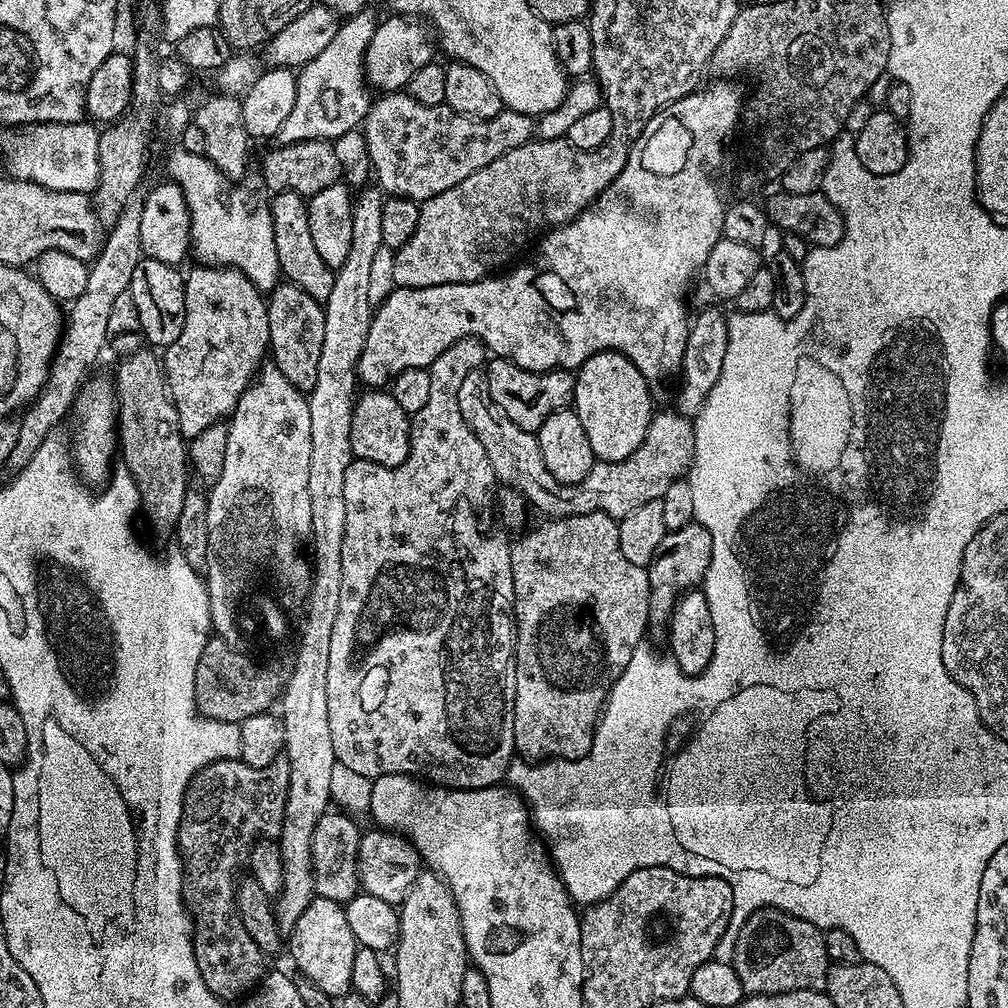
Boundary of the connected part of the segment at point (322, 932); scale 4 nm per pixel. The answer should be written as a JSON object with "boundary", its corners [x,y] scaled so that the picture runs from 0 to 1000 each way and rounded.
{"boundary":[[[315,888],[311,889],[304,903],[300,903],[300,911],[292,915],[290,924],[284,929],[284,940],[290,943],[293,959],[300,966],[304,966],[316,982],[321,982],[330,990],[344,988],[349,979],[354,939],[351,926],[347,923],[347,915],[343,915],[341,897]]]}

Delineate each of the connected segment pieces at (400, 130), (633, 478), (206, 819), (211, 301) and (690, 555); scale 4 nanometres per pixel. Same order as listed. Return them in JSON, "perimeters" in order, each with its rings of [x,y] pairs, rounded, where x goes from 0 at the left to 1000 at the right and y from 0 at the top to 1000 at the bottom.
{"perimeters":[[[[401,89],[373,98],[368,100],[359,130],[367,149],[372,182],[385,194],[402,194],[414,200],[431,196],[530,135],[529,116],[517,111],[501,109],[490,117],[471,119],[441,102],[419,105]]],[[[479,367],[467,369],[458,375],[458,383],[454,387],[454,407],[458,407],[458,415],[466,427],[470,427],[474,438],[478,438],[478,446],[482,446],[482,454],[486,454],[488,469],[493,477],[515,488],[525,501],[533,500],[541,504],[544,510],[572,512],[600,508],[614,514],[625,510],[625,506],[633,506],[633,502],[641,502],[641,498],[658,494],[663,483],[687,463],[690,425],[684,414],[669,407],[652,408],[641,427],[637,442],[633,442],[625,454],[599,460],[599,472],[592,471],[578,480],[555,480],[548,473],[546,466],[542,466],[542,458],[538,458],[538,446],[531,432],[510,423],[510,419],[498,411],[498,403],[486,395],[486,383]]],[[[281,748],[272,752],[272,756],[268,756],[268,760],[260,760],[259,762],[248,760],[239,753],[233,753],[229,757],[224,754],[214,754],[199,763],[186,780],[186,786],[183,790],[183,807],[179,809],[179,821],[175,824],[175,838],[179,841],[179,852],[183,866],[183,898],[187,900],[187,907],[190,910],[190,938],[192,938],[192,950],[196,954],[196,962],[200,966],[200,974],[204,974],[207,984],[212,985],[213,988],[218,989],[223,994],[229,994],[233,988],[238,988],[237,990],[245,989],[264,967],[264,959],[262,960],[264,949],[252,935],[252,931],[248,931],[248,927],[244,927],[244,919],[240,919],[240,911],[234,908],[234,879],[236,876],[234,864],[237,863],[238,856],[240,858],[243,856],[244,850],[247,848],[247,842],[255,833],[277,830],[284,808],[284,788],[287,784],[288,756],[286,751]]],[[[193,264],[194,266],[186,267],[183,276],[183,291],[185,292],[185,319],[181,323],[181,331],[173,335],[173,339],[168,345],[162,346],[161,360],[163,362],[163,374],[167,376],[167,385],[171,388],[171,398],[177,407],[177,419],[179,420],[179,430],[184,435],[189,435],[200,431],[200,427],[207,425],[209,421],[219,420],[223,415],[229,414],[234,407],[234,400],[238,397],[238,392],[243,389],[255,376],[256,370],[263,360],[264,350],[267,348],[266,336],[268,335],[268,319],[266,318],[266,300],[265,297],[254,287],[252,280],[244,276],[234,266],[220,266],[217,264]]],[[[685,519],[673,526],[660,530],[653,546],[649,550],[647,559],[643,561],[643,576],[645,577],[645,605],[643,618],[646,620],[646,630],[658,632],[660,620],[667,611],[671,596],[676,590],[689,584],[697,576],[700,565],[704,562],[706,549],[706,535],[700,522]]]]}

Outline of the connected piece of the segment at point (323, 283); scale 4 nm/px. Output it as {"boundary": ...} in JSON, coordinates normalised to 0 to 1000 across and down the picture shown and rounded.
{"boundary":[[[276,190],[269,195],[270,215],[272,216],[272,244],[276,248],[276,264],[285,281],[304,288],[308,296],[322,299],[327,296],[327,287],[331,284],[333,271],[323,264],[312,244],[312,235],[308,233],[308,212],[306,198],[292,190]]]}

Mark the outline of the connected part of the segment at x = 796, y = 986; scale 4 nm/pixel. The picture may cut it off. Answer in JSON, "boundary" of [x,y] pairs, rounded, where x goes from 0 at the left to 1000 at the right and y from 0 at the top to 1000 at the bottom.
{"boundary":[[[751,901],[739,911],[738,918],[733,922],[734,926],[730,932],[725,956],[728,958],[732,970],[736,970],[739,985],[751,988],[752,986],[768,986],[784,982],[812,984],[819,980],[823,953],[819,946],[816,924],[812,919],[771,901]]]}

